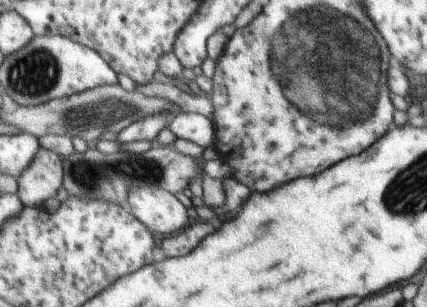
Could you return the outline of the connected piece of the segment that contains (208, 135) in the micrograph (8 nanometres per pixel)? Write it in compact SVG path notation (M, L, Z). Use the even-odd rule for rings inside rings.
M180 113L168 122L168 128L178 139L186 139L204 148L214 143L215 126L213 122L198 113Z

